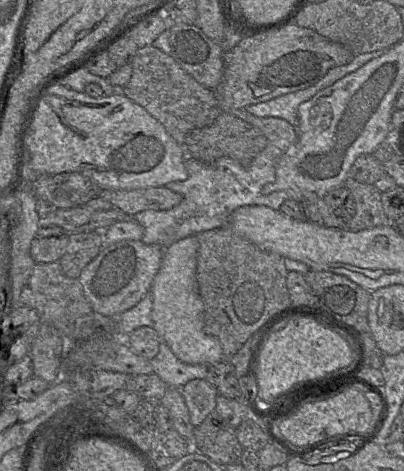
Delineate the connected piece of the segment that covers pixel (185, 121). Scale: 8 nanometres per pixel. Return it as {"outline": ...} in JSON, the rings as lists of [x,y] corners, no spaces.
{"outline":[[[152,45],[138,48],[130,64],[132,75],[122,93],[157,119],[183,148],[188,132],[209,126],[222,113],[214,90],[199,84],[170,55]]]}

